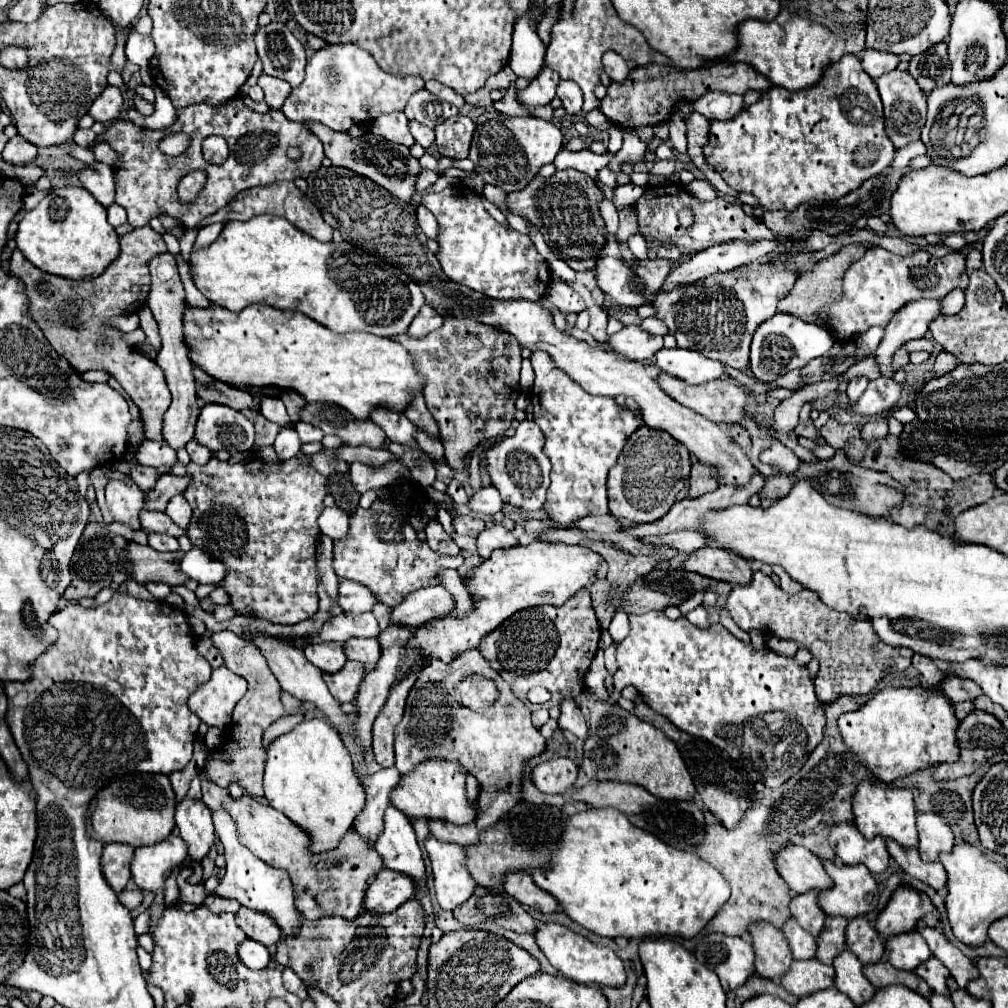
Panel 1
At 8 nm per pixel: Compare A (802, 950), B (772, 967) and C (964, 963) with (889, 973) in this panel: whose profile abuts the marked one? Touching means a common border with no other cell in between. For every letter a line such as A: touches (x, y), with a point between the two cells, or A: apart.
A: apart
B: apart
C: apart

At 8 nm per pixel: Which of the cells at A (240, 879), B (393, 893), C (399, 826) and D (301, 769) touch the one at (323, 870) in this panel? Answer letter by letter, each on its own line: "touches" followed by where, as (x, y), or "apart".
A: touches (265, 862)
B: touches (367, 889)
C: touches (379, 856)
D: touches (307, 833)

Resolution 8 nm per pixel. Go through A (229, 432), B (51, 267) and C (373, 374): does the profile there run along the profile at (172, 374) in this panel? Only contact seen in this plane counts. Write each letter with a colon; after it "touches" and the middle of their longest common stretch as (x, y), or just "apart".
A: touches (195, 424)
B: apart
C: touches (183, 338)

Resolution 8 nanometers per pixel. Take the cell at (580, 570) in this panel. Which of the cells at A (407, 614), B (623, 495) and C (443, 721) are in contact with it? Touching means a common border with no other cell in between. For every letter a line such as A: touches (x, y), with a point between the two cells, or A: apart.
A: touches (431, 620)
B: apart
C: touches (451, 660)

